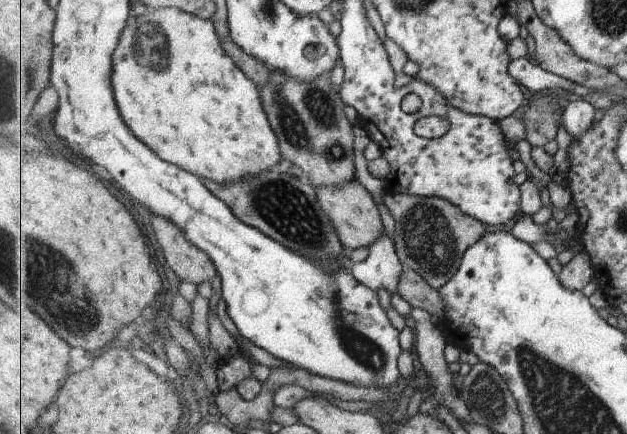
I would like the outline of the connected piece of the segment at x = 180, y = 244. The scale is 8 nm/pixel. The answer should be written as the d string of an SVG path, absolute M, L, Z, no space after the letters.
M161 217L155 220L155 232L167 260L179 280L203 284L215 280L220 275L214 259L194 242L188 239L183 229L171 219Z

